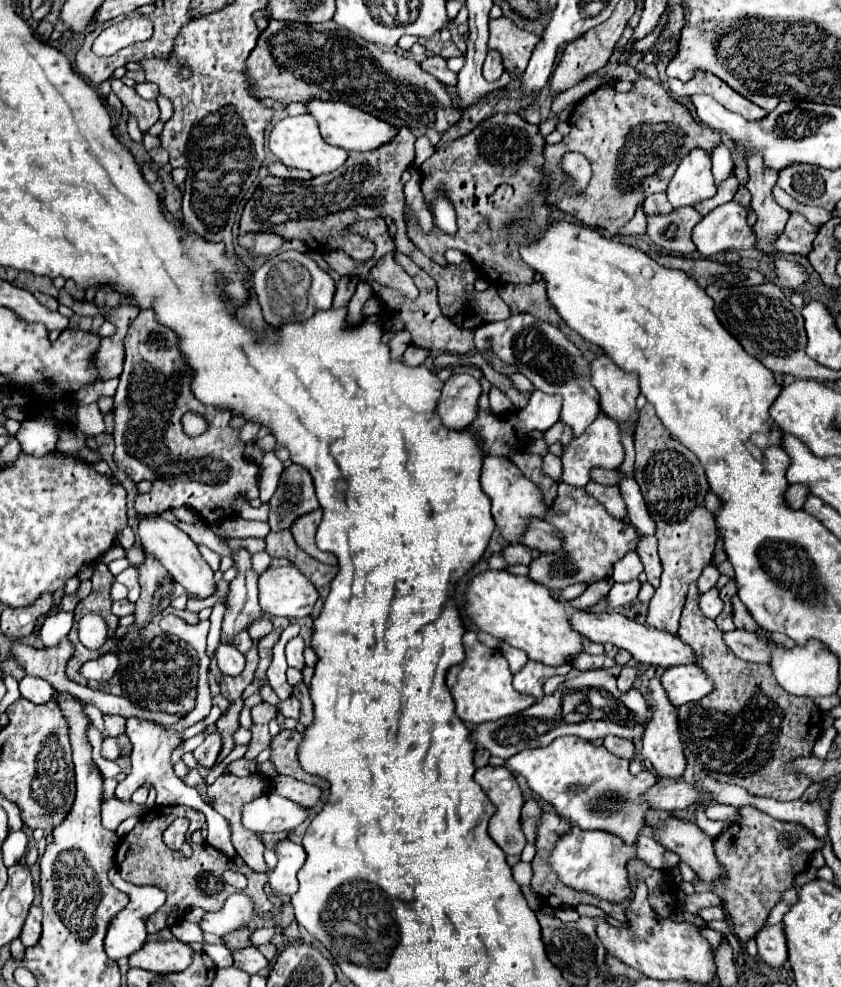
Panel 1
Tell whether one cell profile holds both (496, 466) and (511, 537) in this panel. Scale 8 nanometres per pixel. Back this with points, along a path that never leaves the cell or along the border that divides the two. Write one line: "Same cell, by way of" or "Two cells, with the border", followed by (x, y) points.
Same cell, by way of (505, 502)

